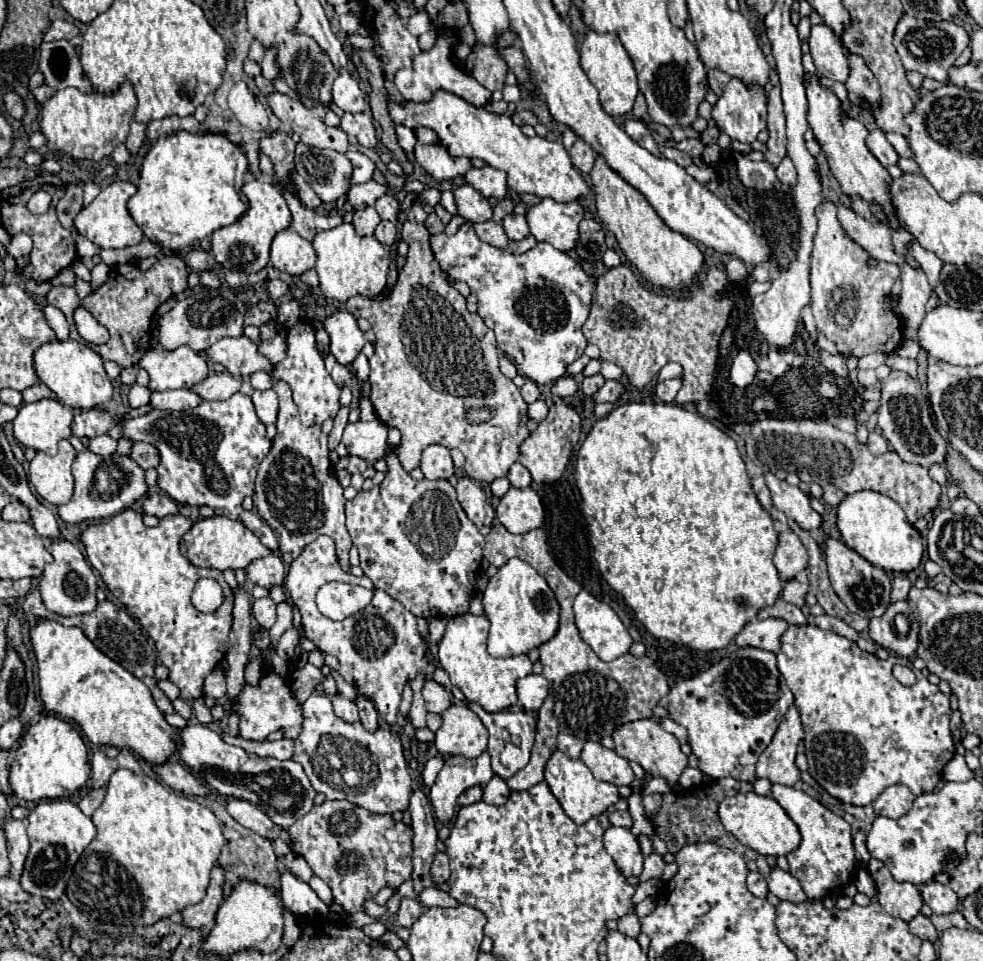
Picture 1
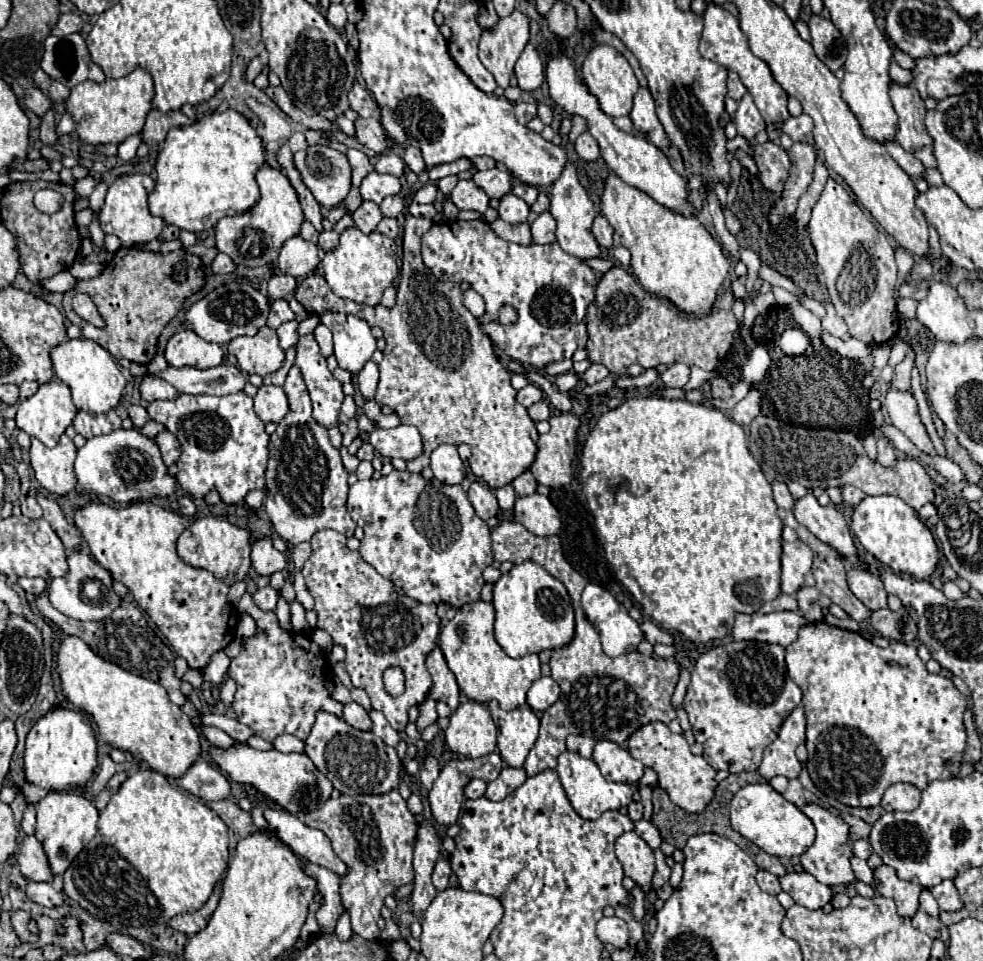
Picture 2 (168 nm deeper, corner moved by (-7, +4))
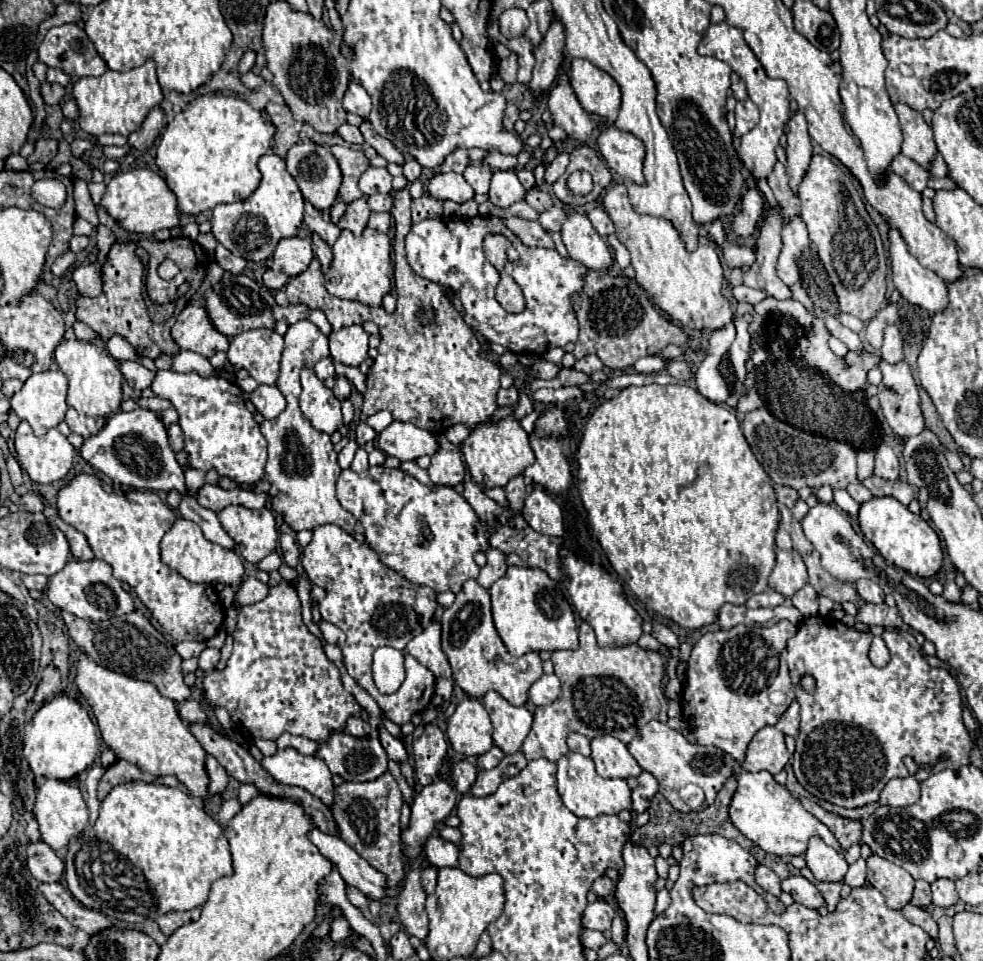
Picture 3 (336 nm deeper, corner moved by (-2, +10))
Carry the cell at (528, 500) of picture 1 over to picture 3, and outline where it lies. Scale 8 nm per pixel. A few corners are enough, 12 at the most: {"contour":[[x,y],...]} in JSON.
{"contour":[[546,490],[526,498],[522,516],[540,534],[564,534],[562,508]]}

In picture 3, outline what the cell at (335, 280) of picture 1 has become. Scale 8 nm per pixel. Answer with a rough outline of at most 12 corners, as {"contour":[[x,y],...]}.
{"contour":[[342,230],[326,290],[382,306],[392,290],[390,238]]}

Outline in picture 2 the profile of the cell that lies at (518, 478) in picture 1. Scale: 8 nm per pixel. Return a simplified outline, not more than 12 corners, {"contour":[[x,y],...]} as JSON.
{"contour":[[529,470],[519,474],[511,486],[517,496],[537,492],[537,480]]}

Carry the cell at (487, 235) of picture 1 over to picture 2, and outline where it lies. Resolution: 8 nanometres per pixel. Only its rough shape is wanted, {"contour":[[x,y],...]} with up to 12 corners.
{"contour":[[497,218],[491,230],[507,242],[531,244],[525,224],[507,224]]}

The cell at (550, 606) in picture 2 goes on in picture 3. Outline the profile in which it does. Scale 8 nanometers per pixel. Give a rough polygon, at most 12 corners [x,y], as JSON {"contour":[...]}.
{"contour":[[510,566],[490,588],[512,656],[576,650],[558,582]]}

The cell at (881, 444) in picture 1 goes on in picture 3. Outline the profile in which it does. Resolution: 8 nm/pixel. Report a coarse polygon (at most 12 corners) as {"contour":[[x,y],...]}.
{"contour":[[890,446],[876,448],[874,476],[898,480],[896,452]]}

